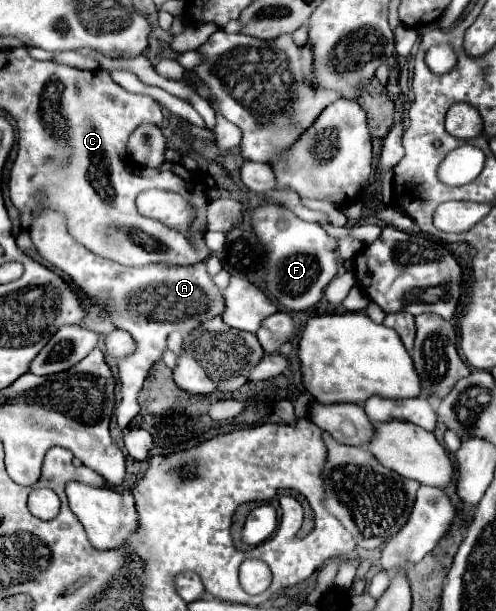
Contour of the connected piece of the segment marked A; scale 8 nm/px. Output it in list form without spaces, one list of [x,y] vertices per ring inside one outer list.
[[[44,211],[32,225],[30,237],[38,253],[50,261],[54,267],[64,271],[90,299],[98,301],[112,313],[112,321],[118,329],[126,329],[138,349],[118,361],[120,381],[122,381],[122,403],[116,407],[116,419],[122,429],[140,413],[138,393],[152,365],[162,359],[168,349],[166,339],[172,331],[190,333],[194,327],[202,325],[210,317],[220,317],[224,309],[222,291],[214,285],[212,275],[206,271],[206,263],[196,263],[190,267],[166,267],[166,265],[146,265],[146,267],[122,267],[110,259],[98,257],[78,245],[66,231],[66,221],[62,213]]]

